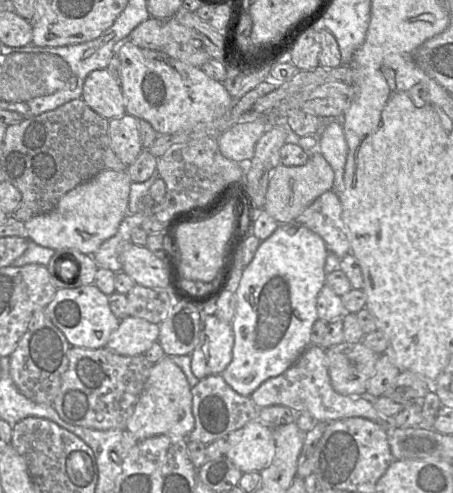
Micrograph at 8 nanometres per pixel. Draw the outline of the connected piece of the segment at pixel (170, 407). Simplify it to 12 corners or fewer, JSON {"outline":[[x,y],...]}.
{"outline":[[168,355],[151,368],[126,429],[187,439],[191,386]]}

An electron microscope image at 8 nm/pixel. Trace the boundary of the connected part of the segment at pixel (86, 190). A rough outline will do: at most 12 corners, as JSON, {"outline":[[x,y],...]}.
{"outline":[[102,170],[25,221],[42,247],[93,255],[128,214],[127,171]]}

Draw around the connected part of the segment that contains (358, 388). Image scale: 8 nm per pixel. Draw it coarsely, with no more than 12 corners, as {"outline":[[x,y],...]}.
{"outline":[[362,342],[326,350],[333,389],[366,396],[379,355]]}

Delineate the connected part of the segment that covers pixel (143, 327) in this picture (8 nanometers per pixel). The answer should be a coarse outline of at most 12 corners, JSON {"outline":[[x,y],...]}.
{"outline":[[127,316],[105,347],[144,355],[158,341],[159,324]]}

